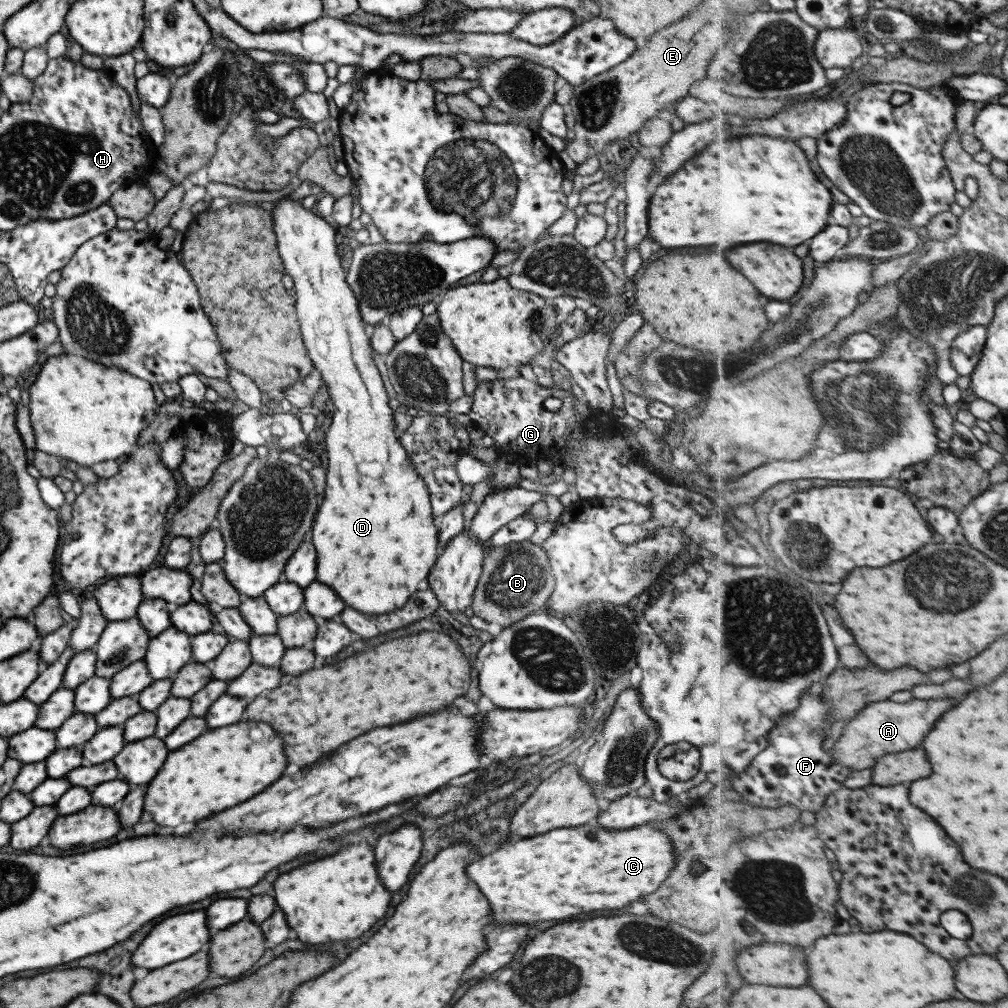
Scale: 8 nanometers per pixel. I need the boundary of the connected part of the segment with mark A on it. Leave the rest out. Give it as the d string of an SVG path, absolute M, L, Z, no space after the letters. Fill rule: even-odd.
M891 700L873 702L860 710L858 715L850 719L847 725L843 727L841 736L834 742L832 747L832 752L835 752L834 761L851 768L853 771L873 768L885 754L917 748L925 740L925 736L933 730L933 724L951 708L953 708L951 700L913 700L913 702L907 702L907 704L899 704L899 702Z

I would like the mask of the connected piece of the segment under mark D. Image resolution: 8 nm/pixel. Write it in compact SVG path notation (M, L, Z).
M280 200L276 202L273 210L270 211L271 226L275 232L276 247L279 258L283 263L283 270L285 275L289 275L293 279L292 293L295 297L295 314L297 315L297 322L299 323L299 333L303 339L303 345L307 349L307 355L311 359L313 368L317 369L323 378L325 388L329 397L330 411L328 414L327 430L325 431L325 454L328 460L325 468L325 484L324 491L322 492L317 512L313 517L313 526L311 526L311 544L317 552L317 568L315 568L315 580L329 586L331 590L335 591L335 594L343 600L345 606L357 610L357 612L363 612L363 614L385 614L385 612L391 612L391 610L397 610L403 606L403 602L407 602L407 598L415 592L417 584L429 574L431 567L435 564L438 556L437 546L437 531L438 528L433 524L433 516L430 504L430 498L428 494L425 482L417 476L415 468L411 466L407 452L405 448L399 444L399 440L394 436L394 422L391 414L393 410L387 405L388 396L385 392L385 388L382 384L380 374L377 366L375 366L372 358L373 350L370 347L370 340L365 336L365 330L363 329L364 322L359 316L359 308L357 306L357 300L353 296L353 292L347 287L345 283L346 274L341 269L340 258L335 253L335 233L338 231L327 224L326 220L320 217L314 210L305 210L301 202L292 202L291 200Z

